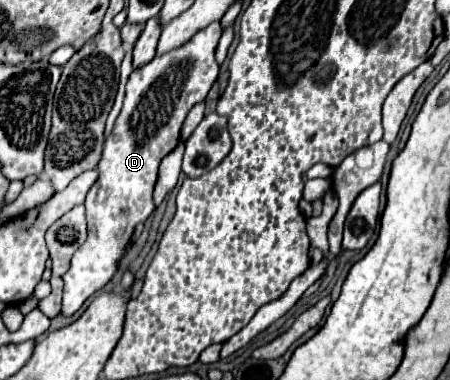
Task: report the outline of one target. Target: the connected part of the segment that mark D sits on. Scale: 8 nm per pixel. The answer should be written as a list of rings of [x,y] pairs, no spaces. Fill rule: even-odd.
[[[212,23],[198,31],[186,45],[154,57],[148,65],[132,71],[126,85],[124,107],[112,133],[104,141],[102,159],[98,163],[100,175],[84,201],[88,239],[74,253],[72,265],[63,276],[62,315],[74,315],[90,295],[100,291],[116,275],[120,261],[128,253],[136,225],[152,215],[152,189],[158,165],[178,145],[180,127],[190,107],[204,101],[220,73],[220,65],[214,59],[220,35],[220,23]]]

